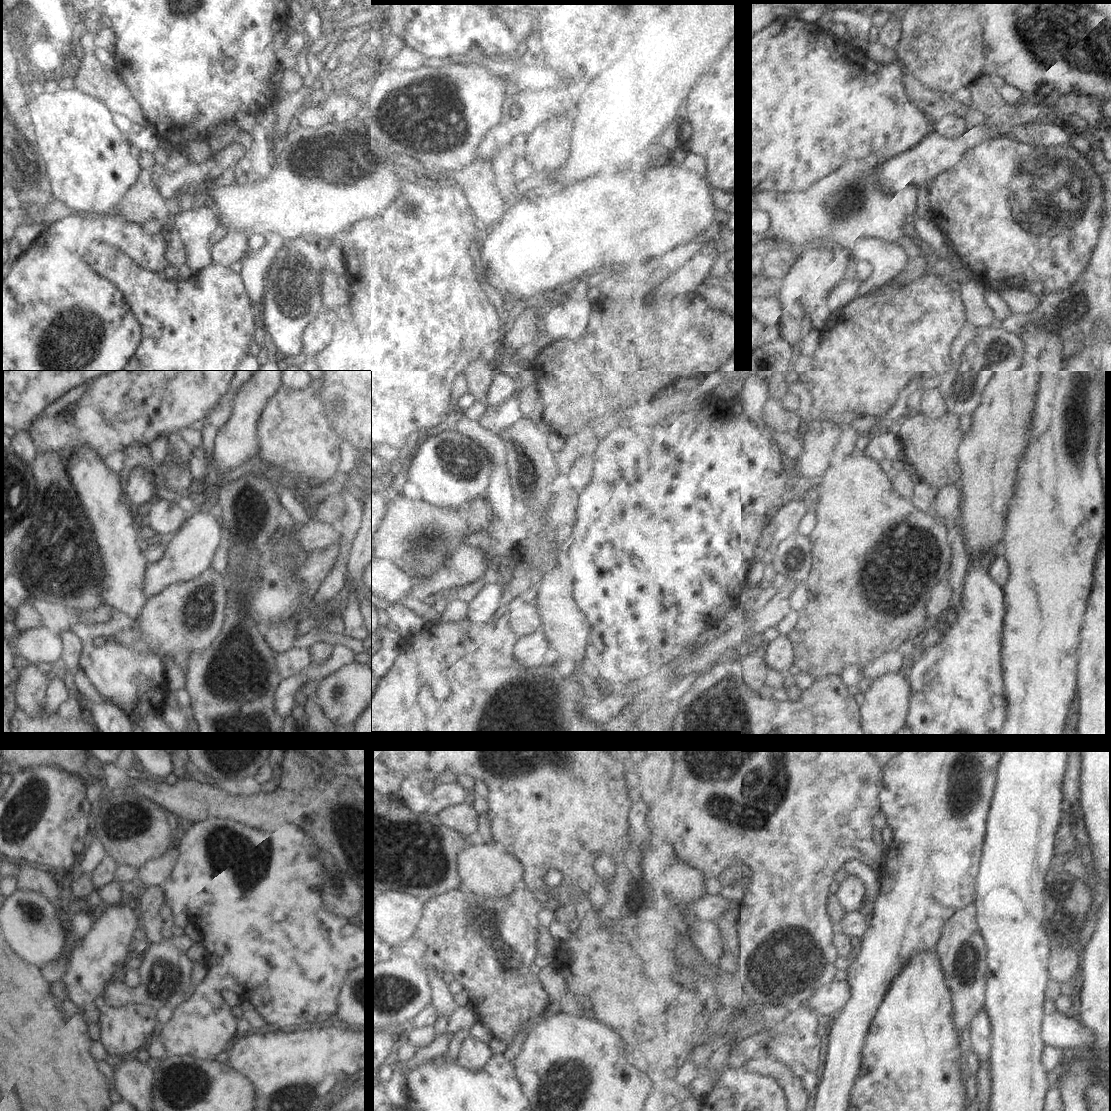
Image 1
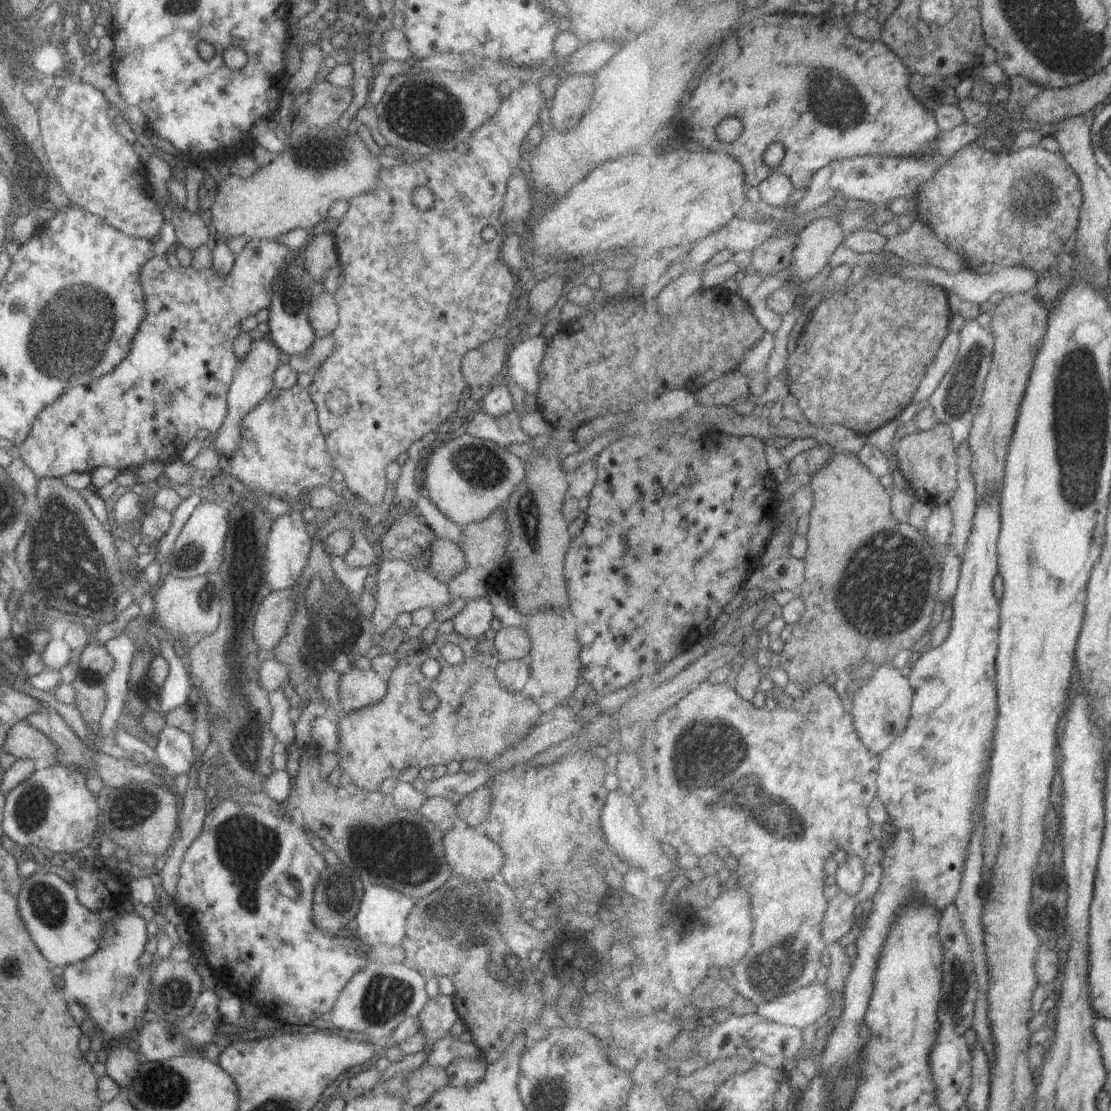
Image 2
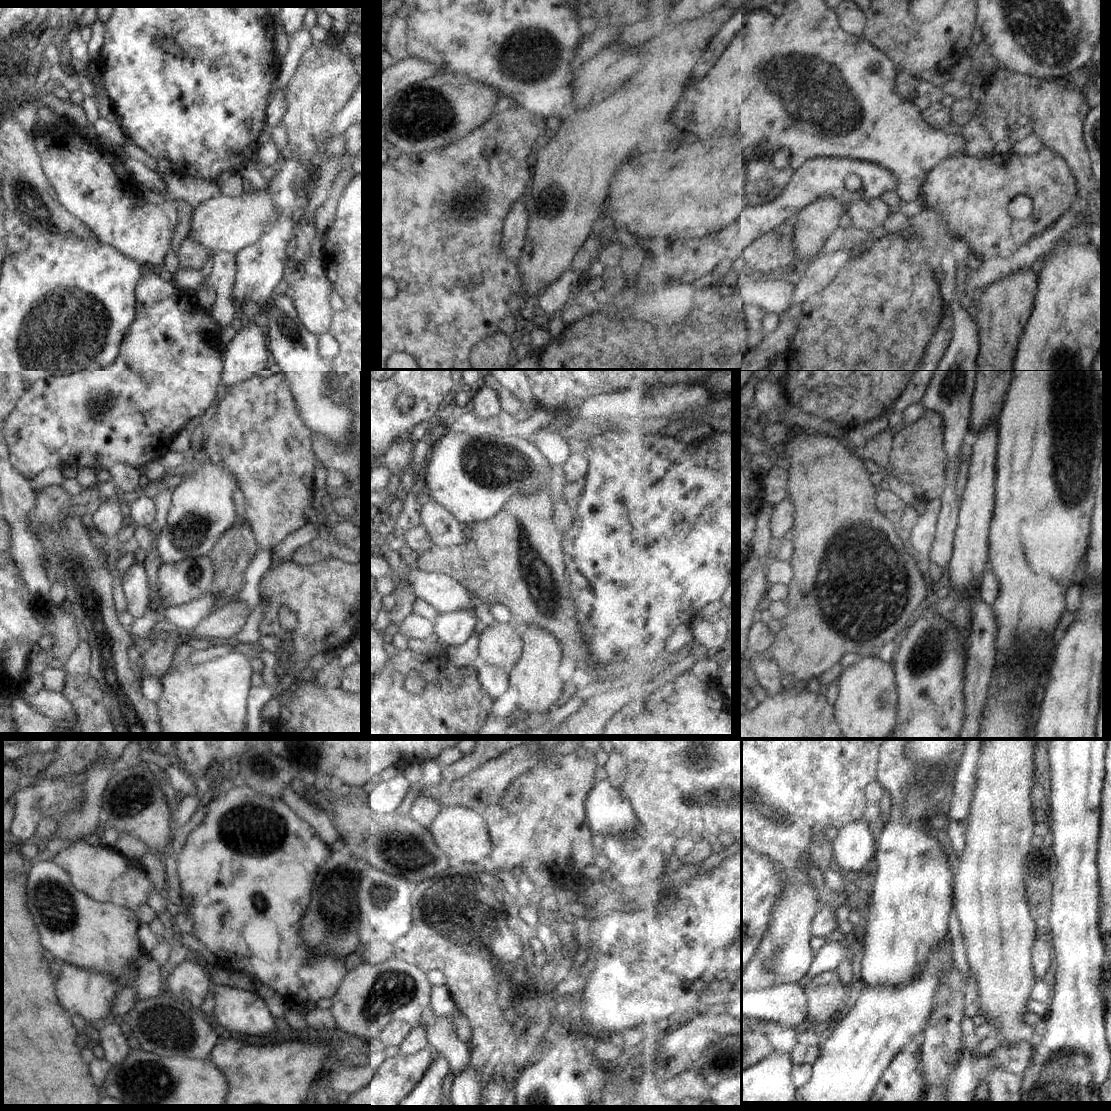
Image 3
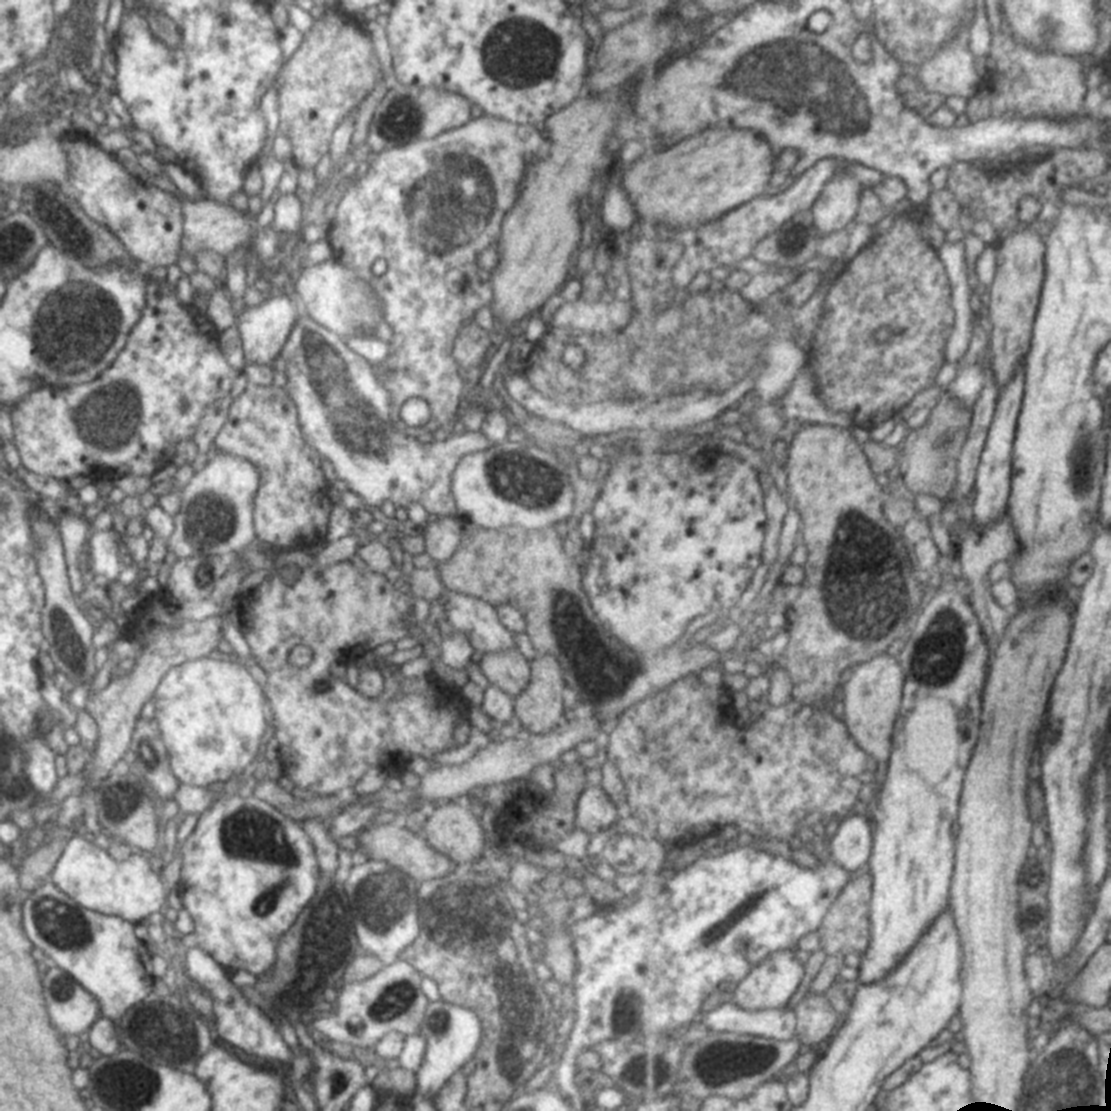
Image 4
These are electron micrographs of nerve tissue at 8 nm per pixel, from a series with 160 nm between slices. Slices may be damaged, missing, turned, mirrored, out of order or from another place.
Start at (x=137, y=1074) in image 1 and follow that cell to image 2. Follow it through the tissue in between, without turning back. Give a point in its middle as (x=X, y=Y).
(x=121, y=1064)

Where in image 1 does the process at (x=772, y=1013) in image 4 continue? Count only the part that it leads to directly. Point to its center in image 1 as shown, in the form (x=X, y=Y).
(x=833, y=998)

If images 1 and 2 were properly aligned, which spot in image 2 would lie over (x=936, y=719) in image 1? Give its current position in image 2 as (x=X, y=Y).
(x=937, y=733)

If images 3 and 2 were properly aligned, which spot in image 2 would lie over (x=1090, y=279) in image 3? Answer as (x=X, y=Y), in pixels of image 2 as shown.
(x=1101, y=280)

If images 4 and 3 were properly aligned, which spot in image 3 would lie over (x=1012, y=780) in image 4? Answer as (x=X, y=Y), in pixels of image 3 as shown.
(x=1014, y=769)

